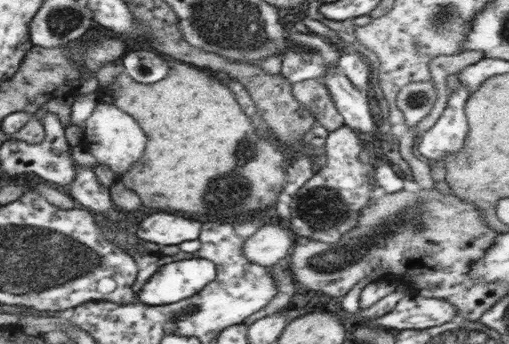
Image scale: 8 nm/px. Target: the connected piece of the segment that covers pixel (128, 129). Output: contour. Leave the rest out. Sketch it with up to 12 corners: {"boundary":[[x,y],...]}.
{"boundary":[[100,102],[82,124],[116,179],[143,156],[139,122]]}

